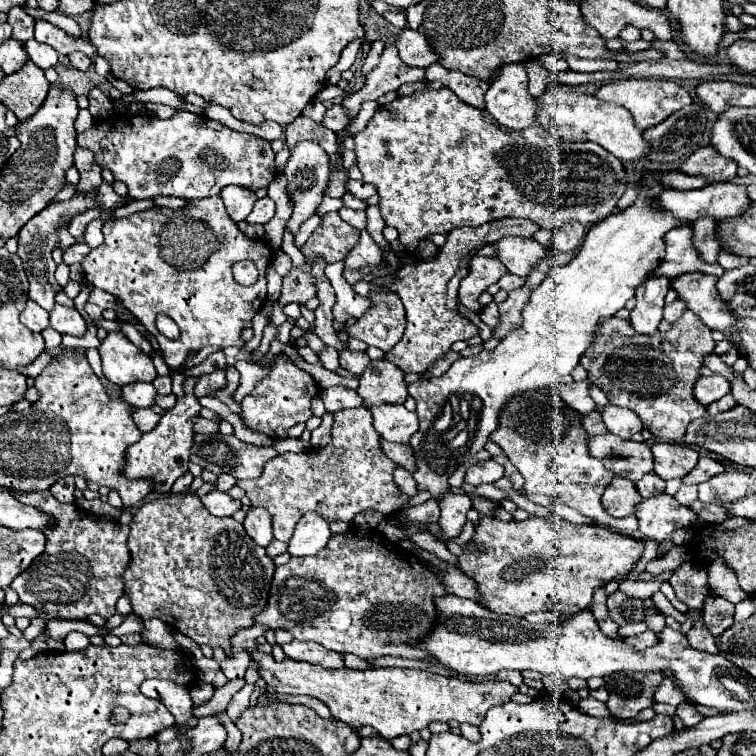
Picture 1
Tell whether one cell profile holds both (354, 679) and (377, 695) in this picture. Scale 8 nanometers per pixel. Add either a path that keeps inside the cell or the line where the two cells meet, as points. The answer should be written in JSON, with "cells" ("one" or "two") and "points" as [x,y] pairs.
{"cells":"one","points":[[364,692]]}

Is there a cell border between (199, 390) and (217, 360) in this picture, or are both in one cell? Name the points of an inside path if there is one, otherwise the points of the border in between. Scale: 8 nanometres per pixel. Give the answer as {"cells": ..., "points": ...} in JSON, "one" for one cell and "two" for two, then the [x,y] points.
{"cells":"two","points":[[193,379],[197,378],[198,376],[202,376],[202,374],[210,374],[210,372],[214,372],[214,370],[225,369]]}

